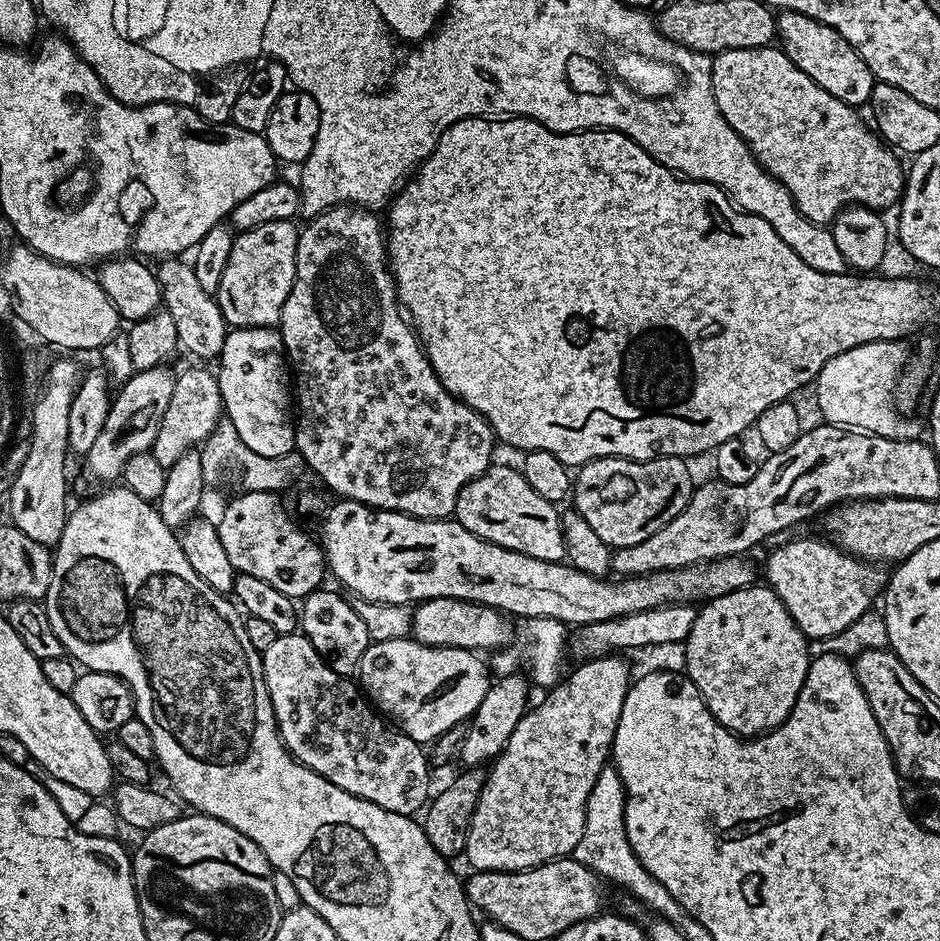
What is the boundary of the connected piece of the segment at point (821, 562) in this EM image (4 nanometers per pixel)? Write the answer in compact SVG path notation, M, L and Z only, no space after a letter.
M792 540L789 544L774 549L768 556L768 565L762 568L763 575L764 572L768 575L767 587L776 591L790 618L794 618L794 622L812 642L824 640L827 636L837 636L858 622L858 618L862 618L862 614L866 614L875 605L872 604L875 600L877 603L886 587L886 572L884 576L883 567L867 560L858 560L835 543L824 540Z

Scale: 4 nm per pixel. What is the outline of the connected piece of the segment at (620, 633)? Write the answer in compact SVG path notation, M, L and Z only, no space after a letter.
M685 602L683 604L663 604L662 606L658 606L657 608L651 608L650 610L642 610L641 612L635 612L634 614L626 614L625 616L619 616L618 618L610 618L606 622L598 622L597 624L582 624L579 625L575 629L576 632L573 634L571 633L570 636L570 650L572 648L573 652L580 655L580 658L595 658L598 656L602 656L605 654L612 654L619 650L624 650L620 648L660 648L663 644L676 644L679 645L681 642L688 639L688 635L690 634L690 630L694 626L694 618L696 617L697 609L693 607L691 603Z

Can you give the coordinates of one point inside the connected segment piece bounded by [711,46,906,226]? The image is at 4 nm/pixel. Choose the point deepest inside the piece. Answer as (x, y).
(819, 148)

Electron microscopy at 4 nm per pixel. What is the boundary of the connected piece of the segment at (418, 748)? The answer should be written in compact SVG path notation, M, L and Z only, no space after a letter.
M295 631L277 635L276 641L262 653L262 659L264 662L264 681L266 682L266 690L270 694L270 702L274 706L276 728L280 732L280 741L287 746L288 752L294 759L305 764L310 770L317 772L322 778L334 782L334 786L338 786L342 790L346 790L350 794L354 794L366 802L374 802L378 806L382 806L382 810L390 810L394 814L402 814L403 816L412 816L413 814L416 814L416 811L419 813L421 809L427 805L430 799L430 791L428 792L429 757L426 755L425 749L417 740L410 739L406 733L401 732L399 728L389 723L389 721L385 719L385 717L381 715L367 699L365 699L361 689L357 687L349 677L337 674L337 672L328 665L327 660L317 652L313 644L311 644L303 634L299 631Z

